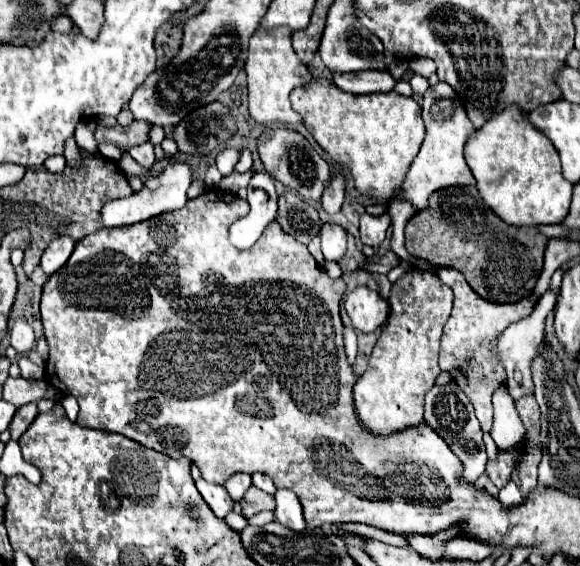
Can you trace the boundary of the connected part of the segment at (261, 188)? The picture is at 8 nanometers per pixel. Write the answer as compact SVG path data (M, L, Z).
M255 173L249 191L255 193L247 195L251 211L229 228L229 239L237 249L249 249L277 215L277 193L273 179L267 177L267 173Z

